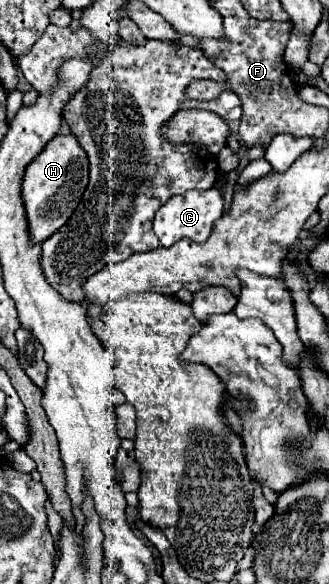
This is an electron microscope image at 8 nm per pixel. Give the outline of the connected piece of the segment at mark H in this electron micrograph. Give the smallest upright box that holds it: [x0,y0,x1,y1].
[21,134,89,244]

